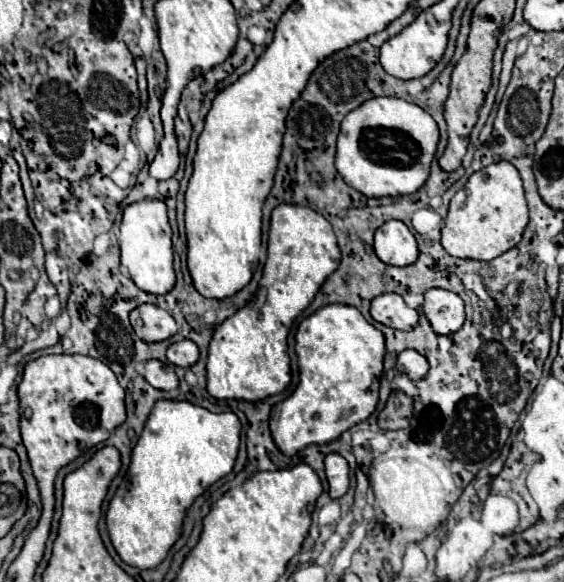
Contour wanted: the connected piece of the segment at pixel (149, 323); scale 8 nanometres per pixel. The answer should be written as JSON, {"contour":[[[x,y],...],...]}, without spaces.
{"contour":[[[138,305],[130,313],[130,323],[136,331],[136,335],[146,341],[146,343],[156,343],[156,341],[166,341],[172,335],[178,333],[178,325],[172,319],[172,315],[158,305]]]}

